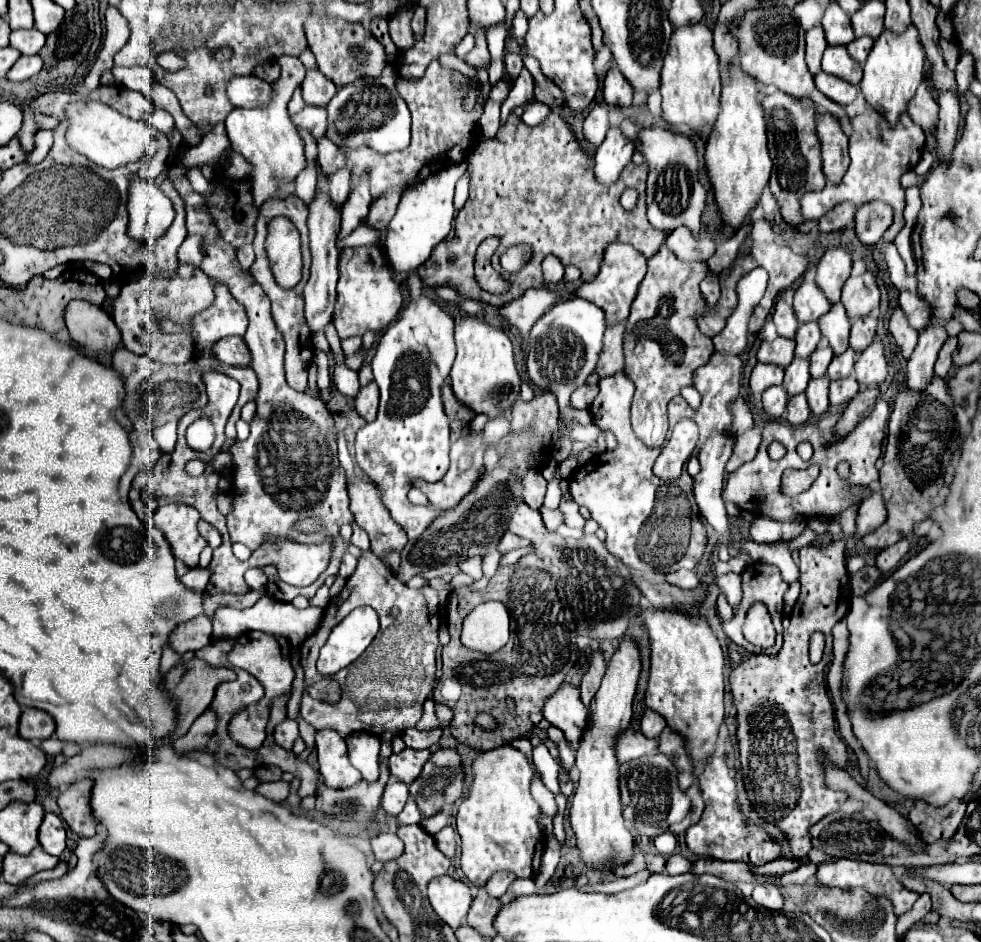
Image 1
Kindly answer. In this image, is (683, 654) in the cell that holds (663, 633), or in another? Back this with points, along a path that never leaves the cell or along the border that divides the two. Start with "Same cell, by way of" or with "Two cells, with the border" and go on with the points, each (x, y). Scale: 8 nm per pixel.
Same cell, by way of (672, 645)

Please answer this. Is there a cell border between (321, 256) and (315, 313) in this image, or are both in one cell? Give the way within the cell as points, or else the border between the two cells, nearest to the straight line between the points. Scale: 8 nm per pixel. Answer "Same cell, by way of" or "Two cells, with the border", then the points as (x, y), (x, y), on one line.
Same cell, by way of (318, 303)

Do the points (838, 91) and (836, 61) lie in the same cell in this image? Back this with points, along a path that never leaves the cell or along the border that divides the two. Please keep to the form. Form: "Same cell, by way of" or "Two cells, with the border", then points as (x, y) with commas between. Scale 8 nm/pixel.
Two cells, with the border (821, 71), (826, 72), (826, 74), (831, 74), (832, 76), (837, 76), (838, 78), (841, 78), (842, 80), (849, 82), (850, 84), (857, 85)

